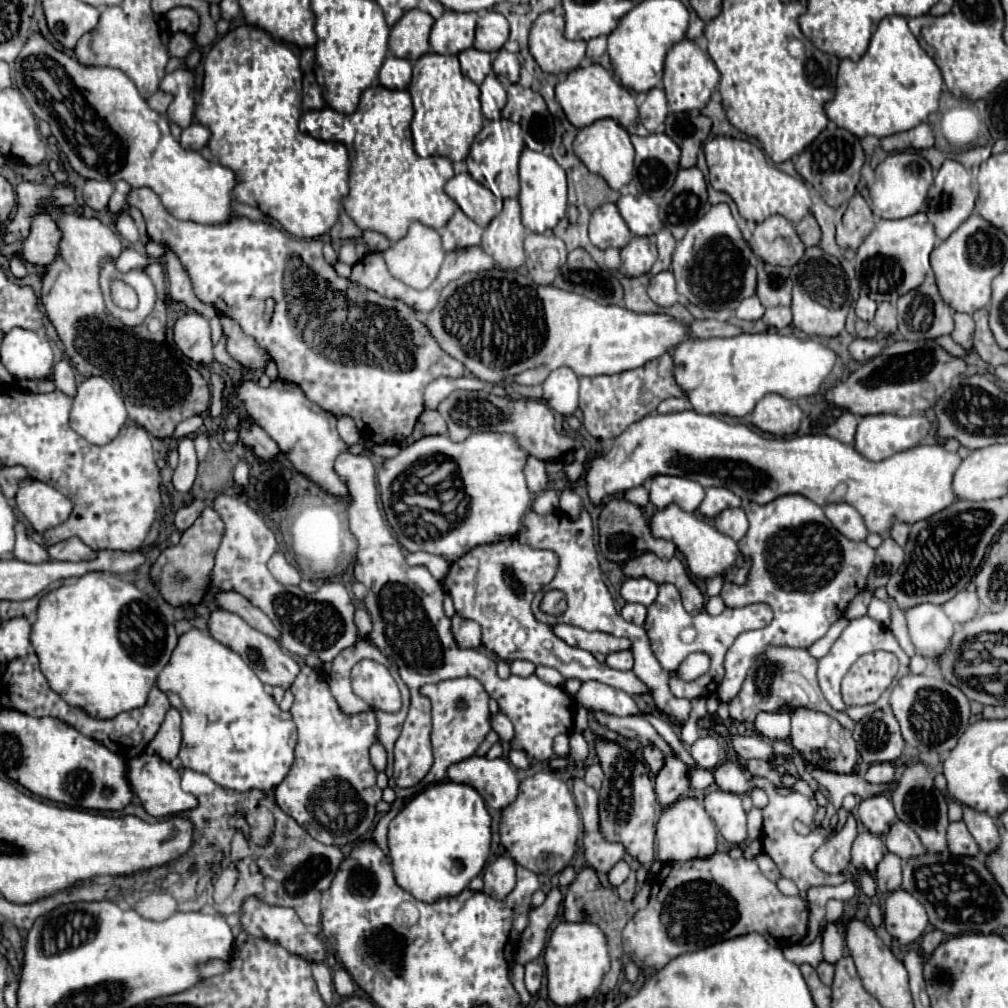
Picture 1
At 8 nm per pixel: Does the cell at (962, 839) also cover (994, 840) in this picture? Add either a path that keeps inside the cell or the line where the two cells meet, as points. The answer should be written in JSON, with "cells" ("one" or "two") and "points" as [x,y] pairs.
{"cells":"two","points":[[962,819],[966,823],[970,834],[978,843],[980,852]]}

